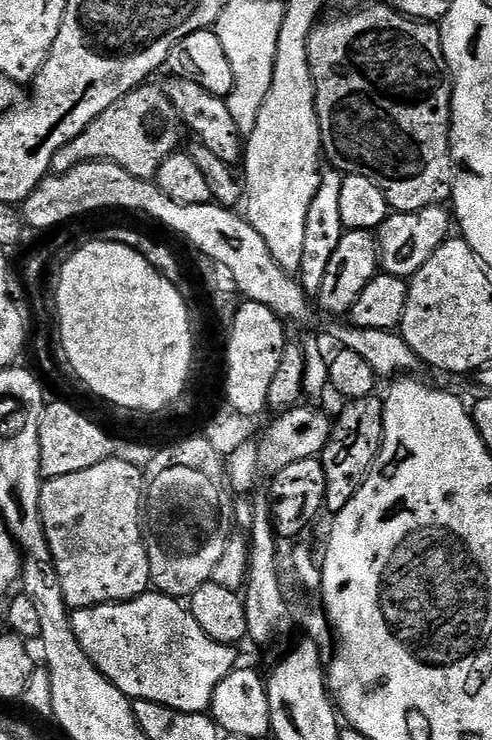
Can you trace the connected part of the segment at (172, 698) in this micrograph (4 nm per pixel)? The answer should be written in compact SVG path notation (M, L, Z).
M149 590L120 604L99 604L71 613L78 646L94 666L122 694L132 700L149 700L179 712L207 713L214 690L237 667L237 649L214 642L194 622L191 611L175 596Z

